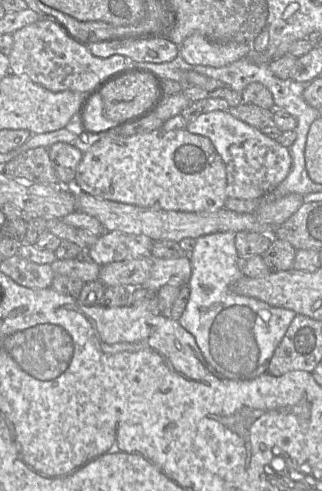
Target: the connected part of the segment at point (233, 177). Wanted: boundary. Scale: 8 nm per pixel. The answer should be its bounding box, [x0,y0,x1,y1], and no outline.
[186,111,292,200]

